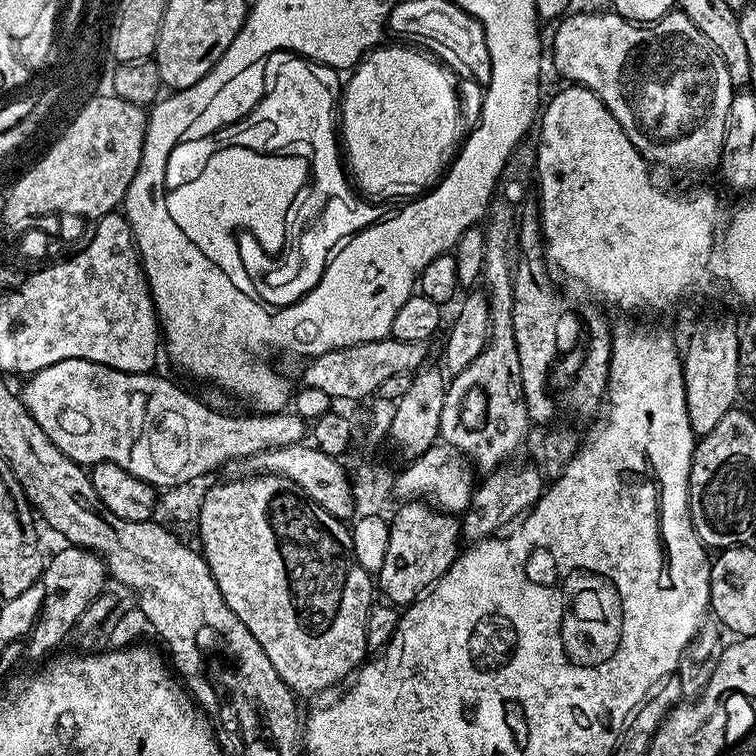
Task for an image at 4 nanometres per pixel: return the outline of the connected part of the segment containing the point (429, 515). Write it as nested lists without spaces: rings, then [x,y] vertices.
[[[409,500],[401,503],[396,517],[389,523],[388,555],[412,568],[428,568],[420,576],[424,586],[436,583],[442,569],[456,561],[462,548],[461,521],[451,512],[443,511],[428,502]]]

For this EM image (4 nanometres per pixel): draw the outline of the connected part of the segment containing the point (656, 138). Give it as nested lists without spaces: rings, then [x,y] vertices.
[[[614,10],[607,11],[573,11],[555,25],[552,64],[557,74],[565,76],[568,79],[565,81],[573,85],[589,88],[608,107],[610,114],[614,114],[626,138],[630,138],[633,146],[653,165],[715,169],[720,163],[726,114],[730,114],[734,95],[734,85],[730,82],[726,62],[722,62],[722,54],[714,50],[710,38],[679,10],[666,13],[652,24],[634,24],[623,20]]]

